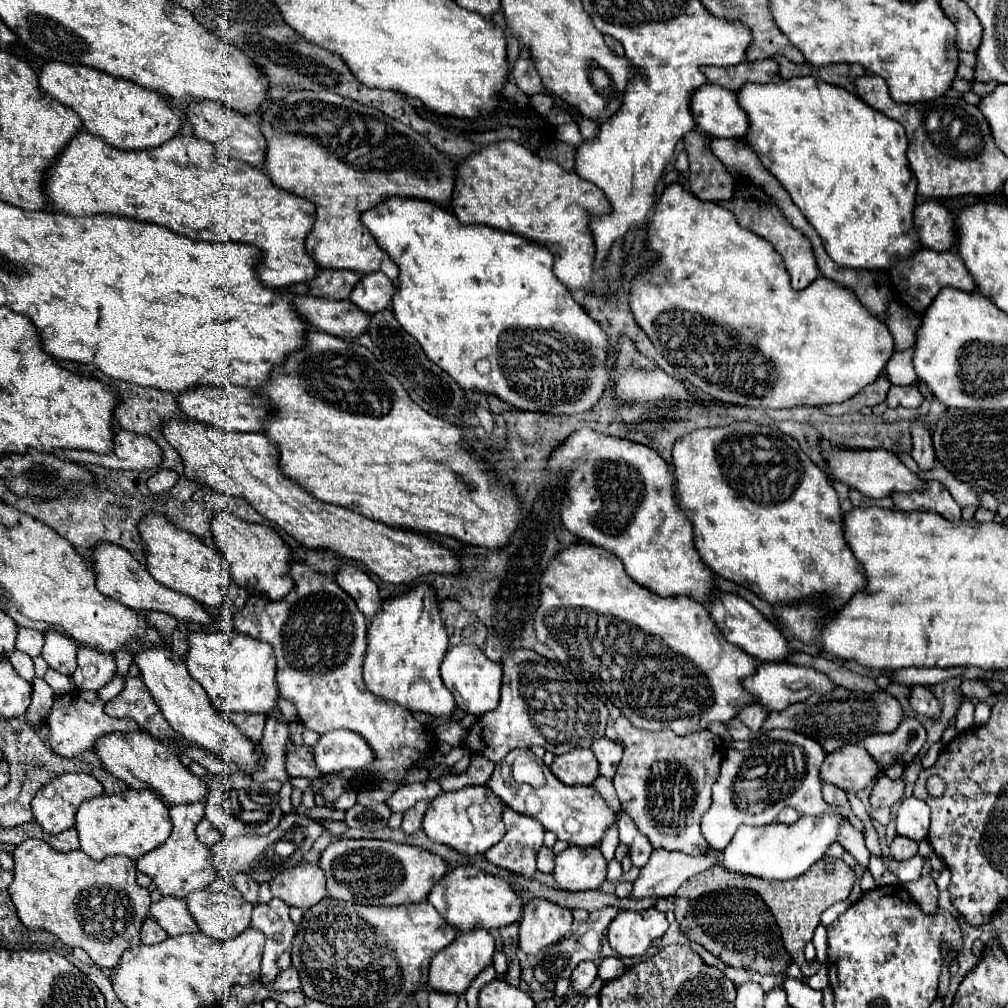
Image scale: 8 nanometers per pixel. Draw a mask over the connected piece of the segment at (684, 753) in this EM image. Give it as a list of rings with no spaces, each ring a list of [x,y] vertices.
[[[624,715],[614,721],[614,729],[626,745],[614,775],[614,787],[622,801],[622,809],[650,839],[652,847],[676,849],[688,855],[706,853],[710,845],[700,833],[700,819],[710,809],[712,785],[718,779],[726,743],[712,731],[680,737],[670,729],[660,733],[636,729]]]

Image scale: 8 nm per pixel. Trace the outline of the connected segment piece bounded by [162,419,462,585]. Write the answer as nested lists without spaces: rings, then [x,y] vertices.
[[[168,419],[162,425],[162,435],[180,453],[186,479],[208,485],[224,497],[246,499],[264,519],[276,523],[306,549],[334,551],[346,561],[364,563],[384,583],[394,585],[408,585],[428,573],[462,573],[462,563],[454,551],[442,547],[438,541],[376,523],[346,507],[324,503],[306,489],[300,489],[298,483],[280,471],[280,451],[264,433],[222,431],[222,427],[218,429],[190,419]]]

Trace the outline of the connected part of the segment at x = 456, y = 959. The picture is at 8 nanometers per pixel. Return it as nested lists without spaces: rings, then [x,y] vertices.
[[[474,929],[474,931],[462,931],[458,933],[456,941],[448,947],[444,947],[430,963],[430,977],[428,977],[428,987],[434,991],[442,991],[442,993],[454,993],[460,995],[464,993],[472,979],[492,963],[492,955],[494,955],[494,937],[484,931],[484,929]]]

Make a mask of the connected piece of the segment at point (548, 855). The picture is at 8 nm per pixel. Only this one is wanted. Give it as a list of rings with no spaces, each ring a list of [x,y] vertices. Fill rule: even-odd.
[[[542,847],[540,851],[538,851],[538,855],[536,855],[536,867],[538,867],[538,871],[542,871],[542,873],[552,873],[552,869],[554,869],[554,851],[550,849],[550,847]]]

